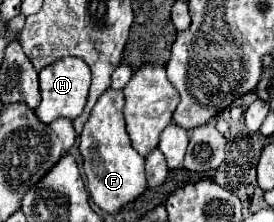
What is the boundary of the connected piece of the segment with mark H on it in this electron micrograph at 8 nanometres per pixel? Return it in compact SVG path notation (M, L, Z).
M63 57L51 65L47 65L45 69L39 71L39 89L41 89L41 103L35 109L37 117L43 123L51 123L57 117L69 117L75 119L77 115L81 115L85 101L87 101L87 91L89 91L89 83L91 83L91 73L85 61L77 59L77 57Z

